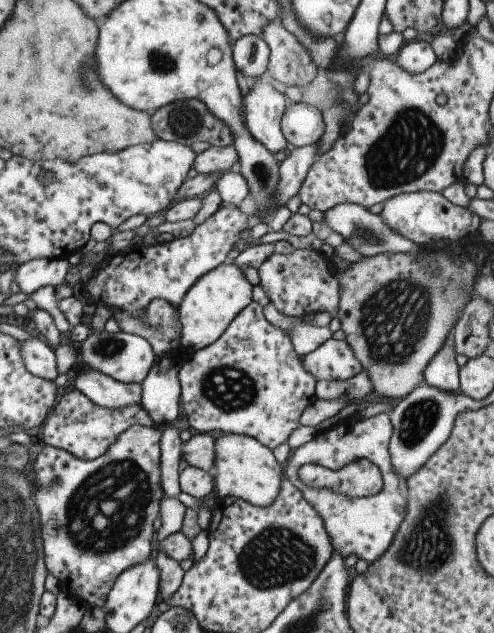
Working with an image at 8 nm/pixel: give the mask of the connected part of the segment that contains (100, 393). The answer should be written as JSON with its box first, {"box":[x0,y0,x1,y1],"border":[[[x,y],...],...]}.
{"box":[74,365,142,410],"border":[[[82,365],[74,369],[74,375],[75,387],[100,407],[114,410],[126,405],[141,405],[142,385],[139,383],[122,383]]]}

